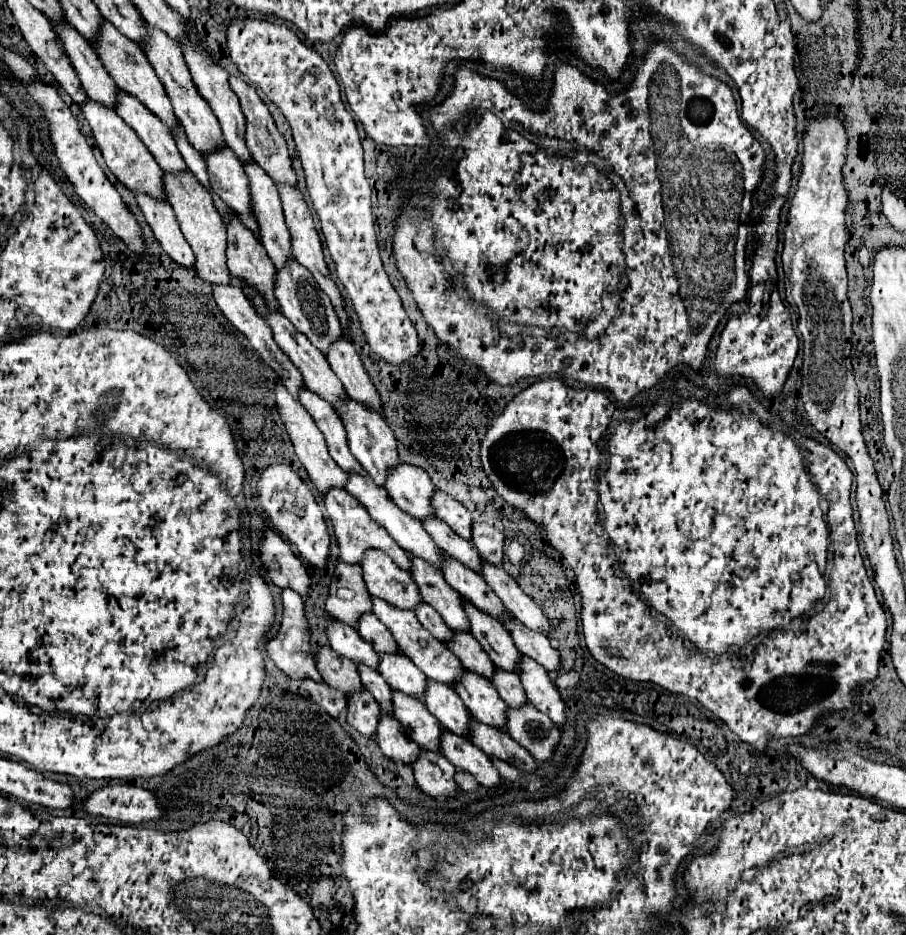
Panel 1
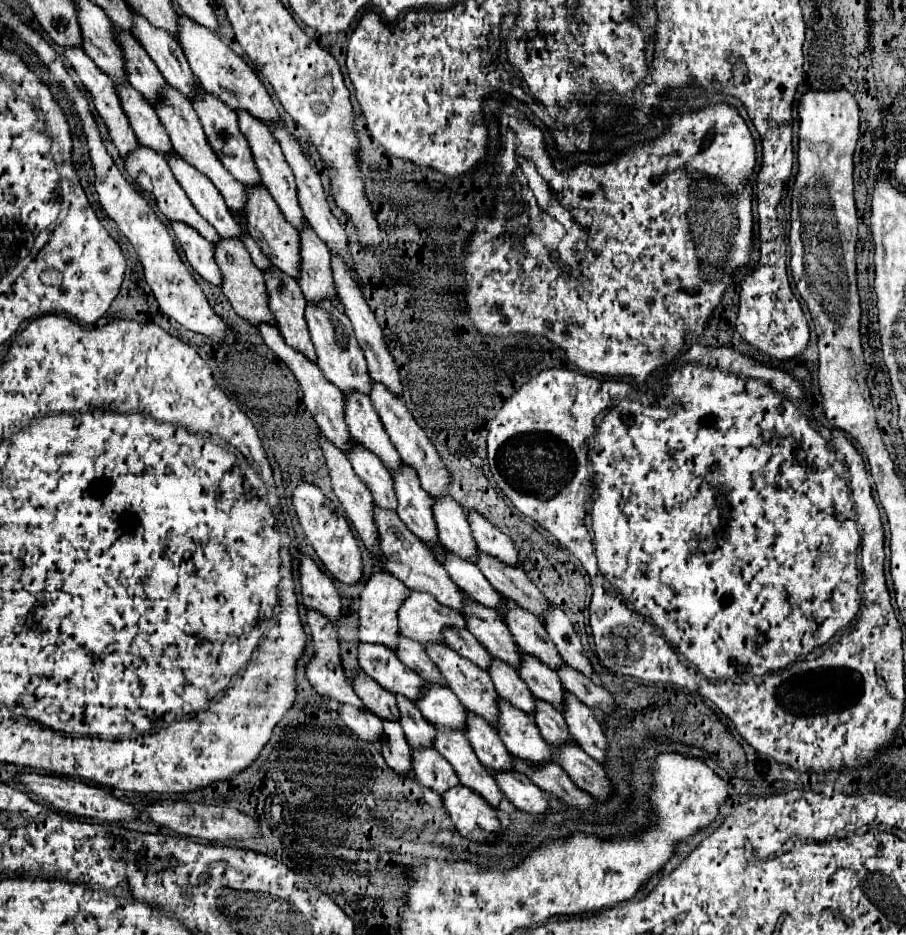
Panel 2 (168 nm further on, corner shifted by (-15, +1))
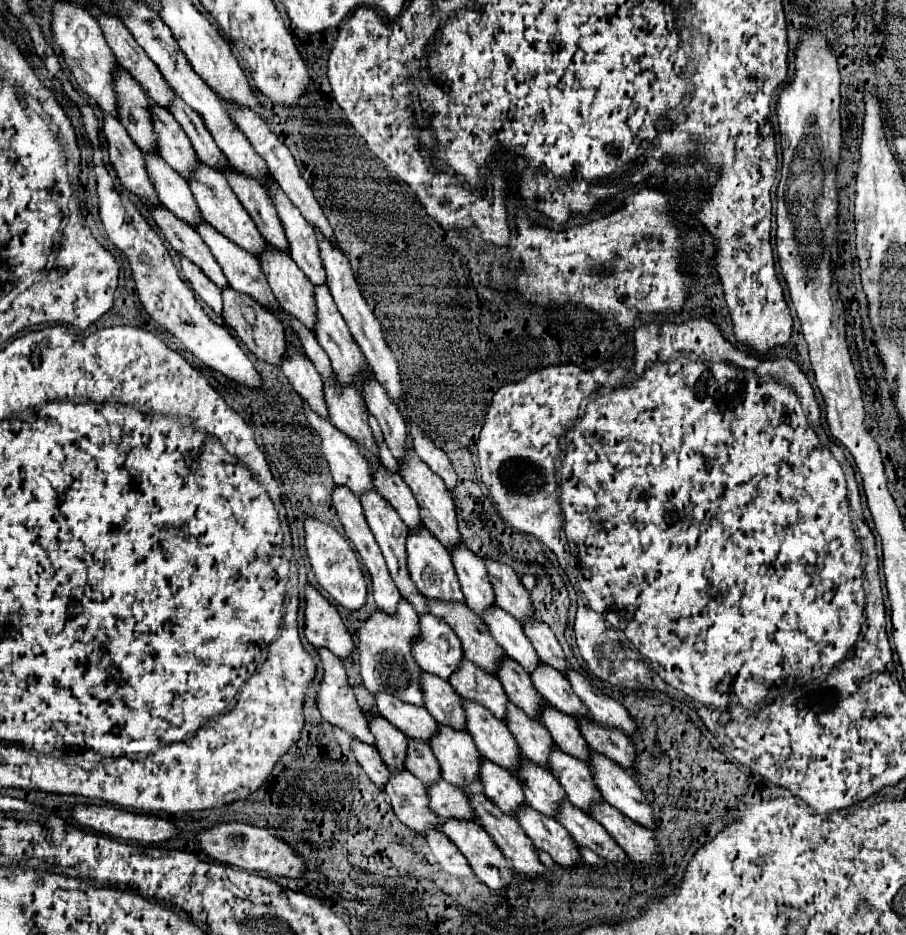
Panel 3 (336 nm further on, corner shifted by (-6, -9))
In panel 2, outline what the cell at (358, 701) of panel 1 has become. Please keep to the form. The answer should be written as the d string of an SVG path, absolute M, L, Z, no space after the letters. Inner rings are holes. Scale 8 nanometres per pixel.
M384 720L384 738L380 742L380 750L390 770L394 770L398 776L410 776L412 752L404 740L404 732L400 732L398 722Z

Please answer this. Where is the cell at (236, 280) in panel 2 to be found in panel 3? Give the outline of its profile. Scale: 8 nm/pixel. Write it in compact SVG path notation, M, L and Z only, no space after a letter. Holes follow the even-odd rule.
M223 288L223 320L227 326L235 330L235 334L245 342L245 346L261 360L279 366L279 358L285 350L285 330L283 324L267 310L263 308L255 298L247 298L247 294L241 294L233 288Z

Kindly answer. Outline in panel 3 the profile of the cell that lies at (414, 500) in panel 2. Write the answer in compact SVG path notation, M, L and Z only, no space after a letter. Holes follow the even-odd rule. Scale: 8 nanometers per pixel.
M423 524L409 530L407 534L407 568L411 580L415 582L415 586L423 596L443 598L443 600L463 600L461 586L455 576L455 568L451 566L451 558L447 558L445 546Z

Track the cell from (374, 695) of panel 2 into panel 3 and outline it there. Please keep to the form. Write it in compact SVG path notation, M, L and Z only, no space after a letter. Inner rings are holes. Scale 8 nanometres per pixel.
M369 716L369 730L375 736L375 746L383 756L383 762L391 768L403 768L403 758L407 750L407 738L401 730L397 730L387 718Z

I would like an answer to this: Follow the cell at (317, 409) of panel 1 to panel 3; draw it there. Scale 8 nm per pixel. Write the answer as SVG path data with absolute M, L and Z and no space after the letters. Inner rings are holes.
M369 490L369 492L361 494L361 504L363 504L363 510L365 510L365 518L367 518L367 522L369 522L369 528L371 528L371 532L375 534L375 540L377 540L377 544L379 544L379 548L381 548L381 552L383 552L385 560L387 560L387 568L389 568L391 578L395 580L395 584L397 584L399 592L401 592L403 596L407 596L407 600L415 606L417 614L427 612L425 598L419 594L417 586L415 586L415 584L411 582L411 578L409 578L409 570L407 570L407 556L405 556L407 526L403 524L401 516L395 512L395 508L391 508L391 504L389 504L387 500L385 500L383 496L379 496L375 490Z

